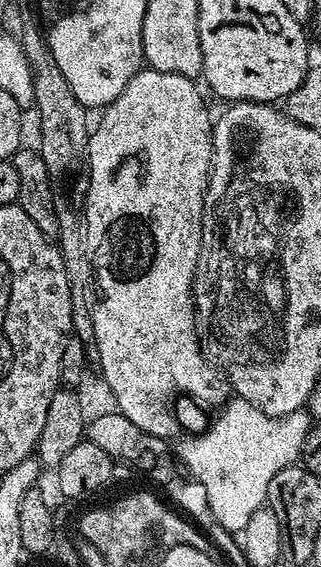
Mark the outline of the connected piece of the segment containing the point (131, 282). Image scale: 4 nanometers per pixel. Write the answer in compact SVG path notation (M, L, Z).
M140 68L133 80L125 84L125 92L117 96L111 105L102 111L103 119L99 127L90 131L87 148L87 169L91 172L91 183L88 186L87 203L85 207L86 247L93 275L94 288L98 297L92 308L93 332L96 333L97 363L103 369L103 378L115 397L118 413L124 414L137 428L149 432L160 440L175 438L181 434L181 429L175 418L175 401L182 395L194 398L207 408L222 407L229 398L229 386L210 366L199 347L199 331L195 325L195 303L193 287L195 284L195 269L199 263L201 252L201 236L203 235L203 196L207 193L207 177L211 175L211 131L213 129L212 115L207 115L207 106L199 95L196 83L190 78L173 72L157 72L150 68Z

